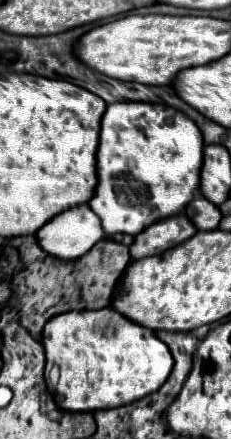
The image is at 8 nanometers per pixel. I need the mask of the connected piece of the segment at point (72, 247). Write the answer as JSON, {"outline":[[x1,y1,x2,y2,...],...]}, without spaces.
{"outline":[[82,204,44,224,36,232,36,238,52,256,74,260,84,256,96,242,110,236,104,232,100,218,90,210,90,206]]}

